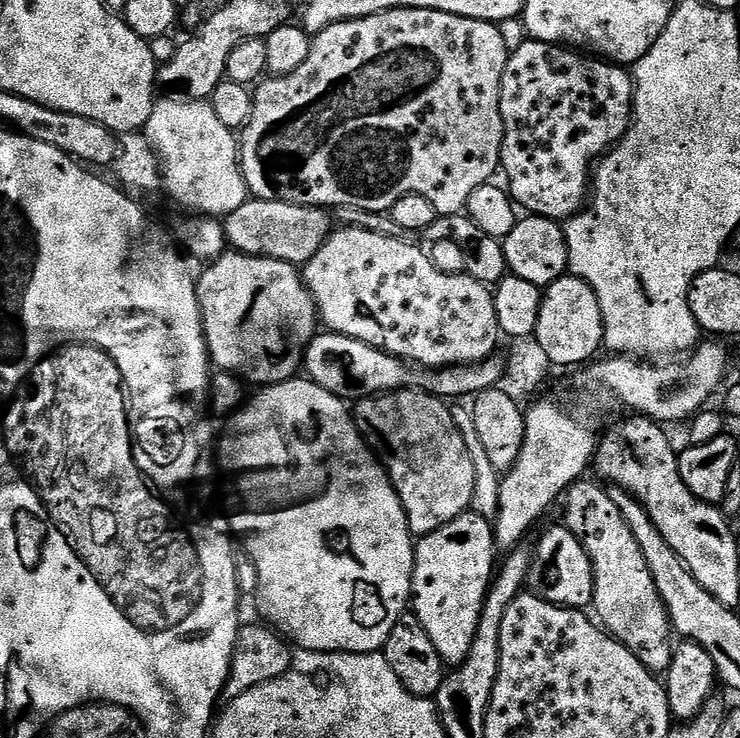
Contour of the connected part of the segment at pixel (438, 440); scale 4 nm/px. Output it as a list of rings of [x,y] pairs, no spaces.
[[[401,388],[398,392],[369,396],[357,404],[360,405],[354,408],[356,428],[396,487],[413,537],[430,534],[471,509],[474,498],[474,462],[470,458],[470,450],[466,450],[466,442],[462,442],[462,434],[452,417],[452,408],[444,405],[447,403],[441,397],[431,396],[429,392],[415,388]]]

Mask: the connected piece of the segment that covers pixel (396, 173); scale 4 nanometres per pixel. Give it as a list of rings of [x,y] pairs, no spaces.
[[[391,8],[357,20],[343,20],[326,26],[312,36],[306,62],[285,76],[269,75],[255,85],[252,92],[252,113],[239,133],[239,165],[249,193],[258,200],[281,200],[304,204],[307,208],[357,208],[367,212],[387,213],[406,194],[418,194],[434,206],[437,216],[459,217],[470,202],[470,194],[478,186],[489,183],[500,168],[500,151],[504,123],[500,109],[502,74],[506,70],[510,50],[499,27],[490,20],[475,20],[458,14],[429,8]]]

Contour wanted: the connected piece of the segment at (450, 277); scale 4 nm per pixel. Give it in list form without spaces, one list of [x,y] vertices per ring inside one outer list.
[[[340,226],[333,231],[327,242],[318,250],[318,254],[314,254],[314,258],[310,258],[310,262],[303,265],[302,268],[304,284],[308,287],[310,294],[314,298],[316,311],[319,319],[322,321],[323,327],[329,332],[337,332],[343,336],[358,338],[370,346],[380,348],[392,356],[398,356],[401,360],[409,361],[413,365],[422,368],[435,370],[438,368],[449,368],[455,364],[483,364],[485,360],[489,359],[495,353],[492,351],[495,350],[496,343],[502,340],[502,333],[498,326],[498,310],[494,310],[493,289],[489,285],[478,282],[473,276],[469,276],[463,272],[446,274],[442,270],[438,270],[438,266],[434,266],[431,255],[425,249],[423,252],[418,245],[407,244],[404,240],[407,239],[400,236],[374,234],[365,228]]]

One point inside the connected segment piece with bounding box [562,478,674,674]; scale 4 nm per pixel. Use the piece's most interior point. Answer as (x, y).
(626, 597)

